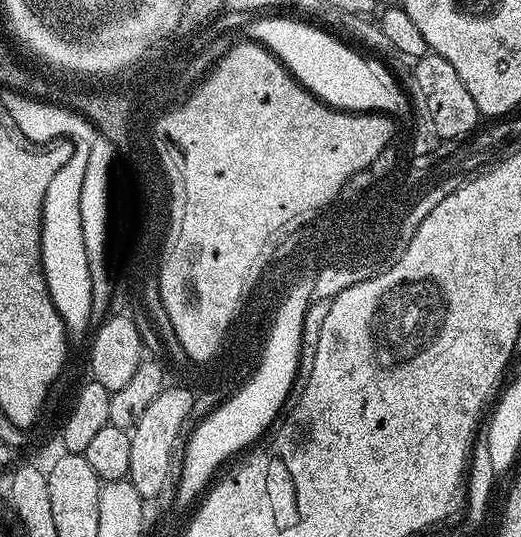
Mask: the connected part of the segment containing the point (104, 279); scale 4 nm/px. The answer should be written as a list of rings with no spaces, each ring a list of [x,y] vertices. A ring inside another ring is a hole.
[[[100,133],[96,134],[96,141],[91,144],[89,160],[86,163],[85,180],[82,181],[81,214],[82,235],[86,248],[86,261],[90,268],[91,279],[91,328],[99,327],[109,314],[111,303],[108,302],[108,273],[104,265],[104,218],[112,210],[110,203],[110,171],[116,158],[113,144]]]

